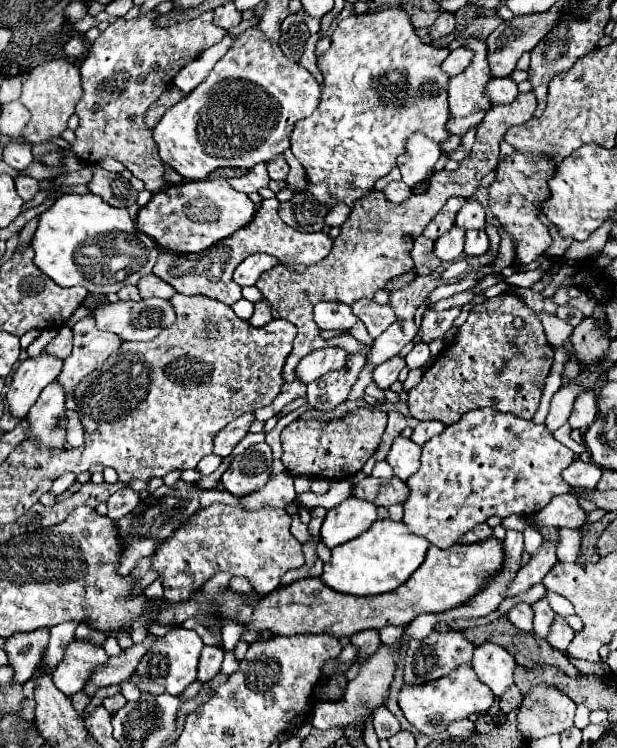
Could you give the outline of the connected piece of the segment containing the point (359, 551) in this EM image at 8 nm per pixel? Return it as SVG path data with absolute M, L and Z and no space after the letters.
M377 519L365 533L331 551L331 561L323 567L323 583L339 593L381 595L403 585L425 561L429 541L413 535L403 521Z

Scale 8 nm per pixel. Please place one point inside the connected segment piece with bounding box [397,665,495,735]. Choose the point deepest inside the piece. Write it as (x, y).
(430, 708)

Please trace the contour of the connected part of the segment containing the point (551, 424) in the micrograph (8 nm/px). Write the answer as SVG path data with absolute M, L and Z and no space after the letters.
M567 383L551 397L551 407L549 407L549 413L547 413L547 419L545 419L545 425L551 433L557 431L569 419L571 405L577 399L577 395L583 393L583 391L585 391L583 387Z

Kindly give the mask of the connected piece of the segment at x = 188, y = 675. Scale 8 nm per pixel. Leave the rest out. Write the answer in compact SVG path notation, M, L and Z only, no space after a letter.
M175 627L167 635L155 639L155 643L149 647L149 651L143 655L143 659L135 669L137 677L133 677L131 681L137 685L141 693L183 695L189 683L197 679L197 663L199 663L201 649L203 649L203 641L195 631Z

